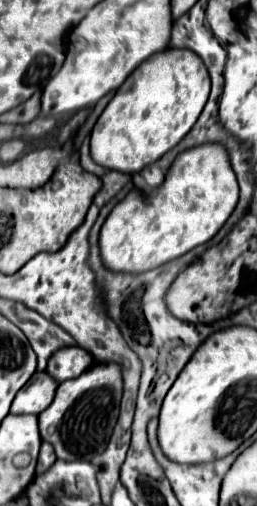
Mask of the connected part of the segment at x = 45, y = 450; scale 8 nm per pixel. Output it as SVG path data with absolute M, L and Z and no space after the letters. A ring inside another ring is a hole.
M43 442L39 452L39 462L37 462L37 474L43 474L55 460L57 456L53 454L53 446L49 446L49 442Z

